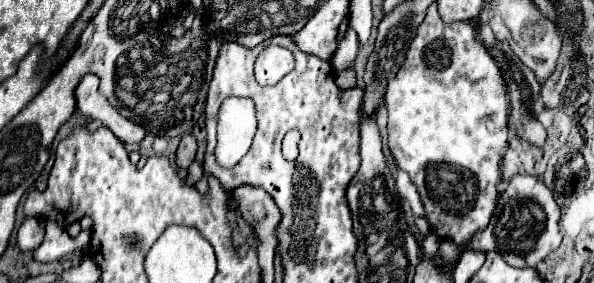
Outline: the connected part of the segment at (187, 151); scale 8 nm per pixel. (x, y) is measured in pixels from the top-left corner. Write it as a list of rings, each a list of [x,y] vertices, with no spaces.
[[[182,135],[182,139],[180,139],[180,145],[178,145],[178,151],[176,151],[176,163],[178,163],[178,167],[182,167],[182,169],[188,169],[190,165],[192,165],[192,161],[194,161],[194,157],[196,157],[196,139],[194,139],[194,135]]]

